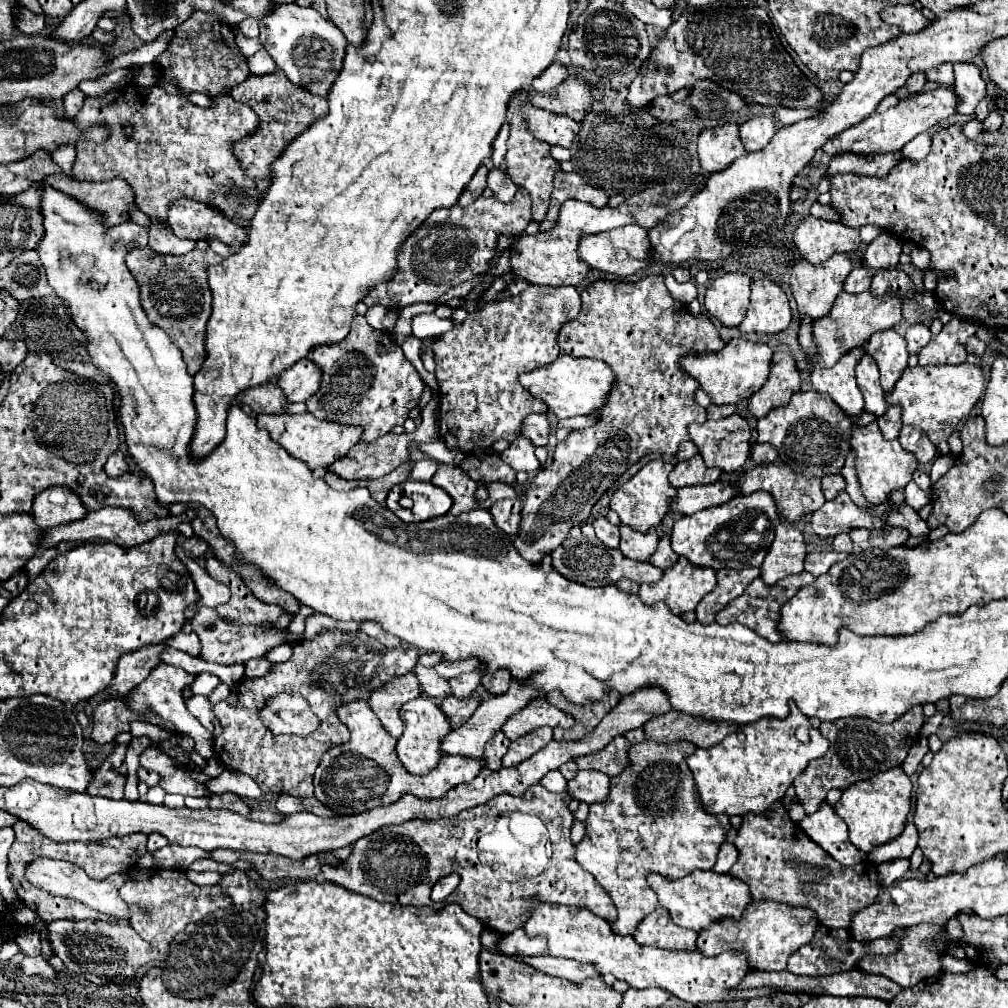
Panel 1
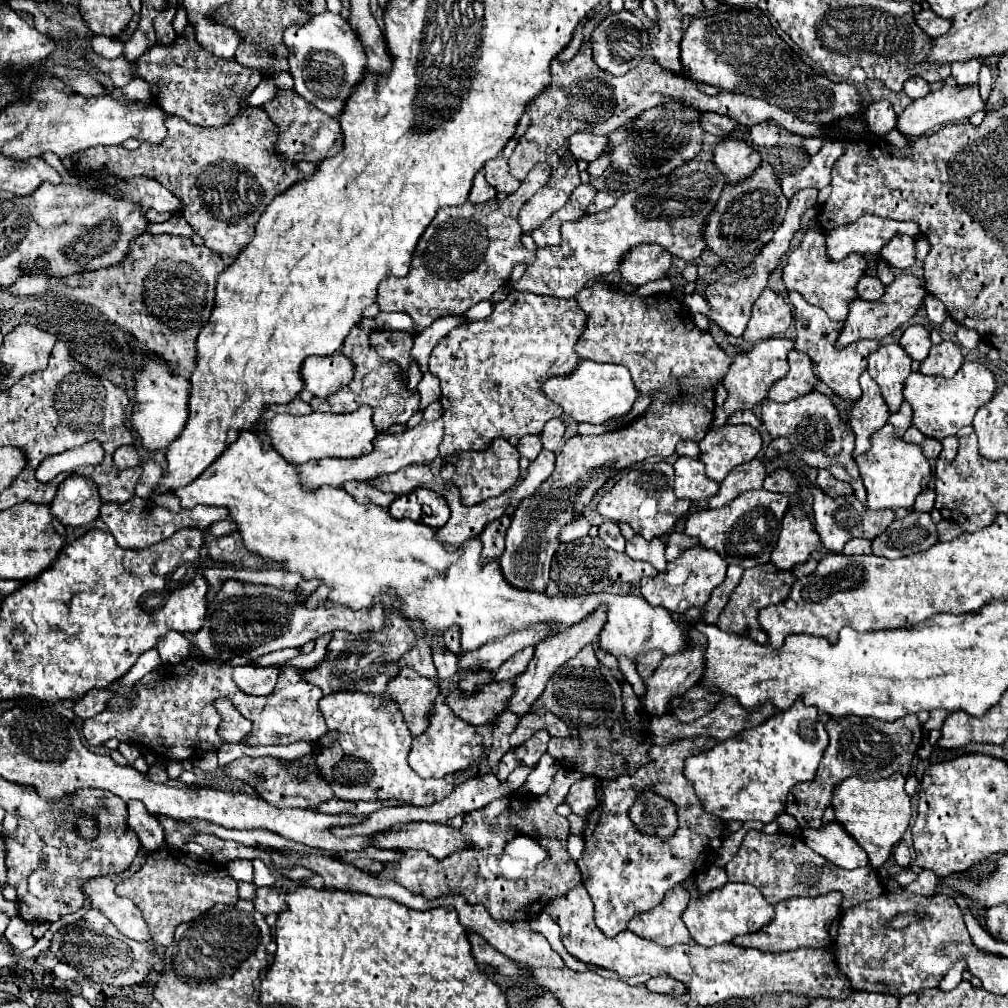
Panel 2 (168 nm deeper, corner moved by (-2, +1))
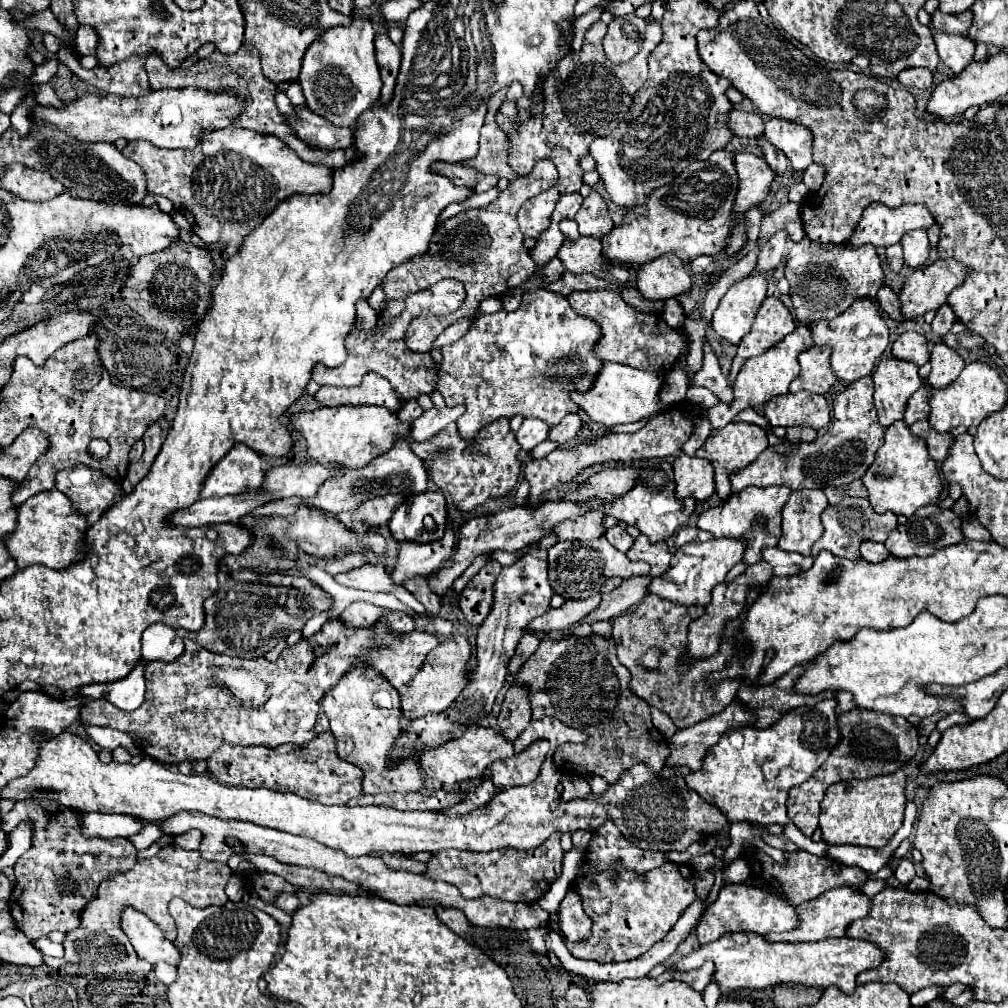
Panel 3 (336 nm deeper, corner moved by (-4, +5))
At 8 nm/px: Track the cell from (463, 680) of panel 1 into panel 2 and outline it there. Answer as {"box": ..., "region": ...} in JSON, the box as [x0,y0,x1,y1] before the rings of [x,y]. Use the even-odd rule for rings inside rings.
{"box":[433,645,457,681],"region":[[[435,645],[433,649],[433,661],[435,661],[435,667],[439,671],[439,679],[445,681],[445,679],[453,679],[457,675],[457,655],[453,653],[445,653],[443,647]]]}

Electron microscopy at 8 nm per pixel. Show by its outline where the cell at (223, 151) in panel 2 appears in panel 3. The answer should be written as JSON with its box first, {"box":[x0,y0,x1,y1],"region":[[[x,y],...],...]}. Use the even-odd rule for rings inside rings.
{"box":[123,127,333,249],"region":[[[225,127],[207,133],[197,149],[159,149],[145,141],[129,141],[123,149],[123,155],[135,161],[145,177],[151,193],[167,197],[177,211],[181,211],[195,235],[199,235],[207,245],[221,249],[225,245],[241,247],[243,239],[263,223],[263,219],[273,213],[273,209],[291,195],[317,195],[329,193],[333,185],[333,171],[323,165],[311,165],[297,157],[297,153],[283,145],[277,137],[261,135],[243,127]]]}

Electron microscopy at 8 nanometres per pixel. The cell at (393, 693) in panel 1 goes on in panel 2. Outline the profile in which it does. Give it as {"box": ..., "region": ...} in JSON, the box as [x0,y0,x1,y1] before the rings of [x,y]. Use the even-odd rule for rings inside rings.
{"box":[385,667,439,737],"region":[[[401,667],[397,677],[389,681],[385,691],[385,695],[399,705],[403,721],[407,723],[413,737],[425,731],[427,715],[435,705],[437,693],[439,687],[431,679],[421,677],[409,667]]]}

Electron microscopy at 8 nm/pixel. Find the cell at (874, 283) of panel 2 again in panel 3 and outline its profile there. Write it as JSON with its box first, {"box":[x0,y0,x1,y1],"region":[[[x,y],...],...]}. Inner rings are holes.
{"box":[877,285,905,321],"region":[[[883,285],[883,287],[879,289],[877,301],[879,301],[881,309],[883,309],[891,319],[895,319],[895,321],[903,321],[903,319],[905,319],[905,317],[901,315],[901,305],[899,305],[899,299],[897,299],[895,291],[889,289],[887,285]]]}

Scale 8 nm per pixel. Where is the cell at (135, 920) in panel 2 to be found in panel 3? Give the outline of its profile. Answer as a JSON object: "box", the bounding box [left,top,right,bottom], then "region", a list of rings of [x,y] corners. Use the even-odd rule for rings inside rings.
{"box":[121,909,181,965],"region":[[[125,909],[121,927],[125,935],[129,937],[131,945],[135,947],[135,953],[139,959],[155,965],[161,961],[169,961],[169,965],[177,965],[181,953],[177,947],[161,933],[161,929],[143,913],[135,909]]]}

